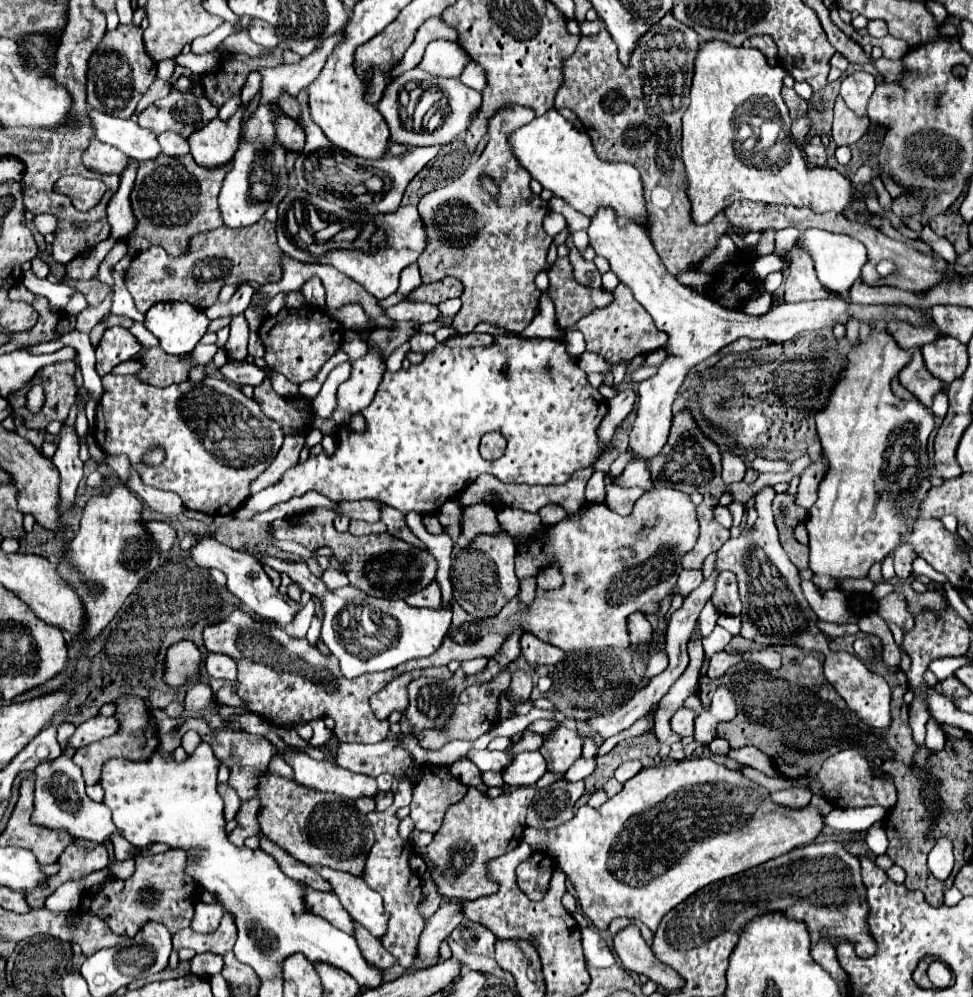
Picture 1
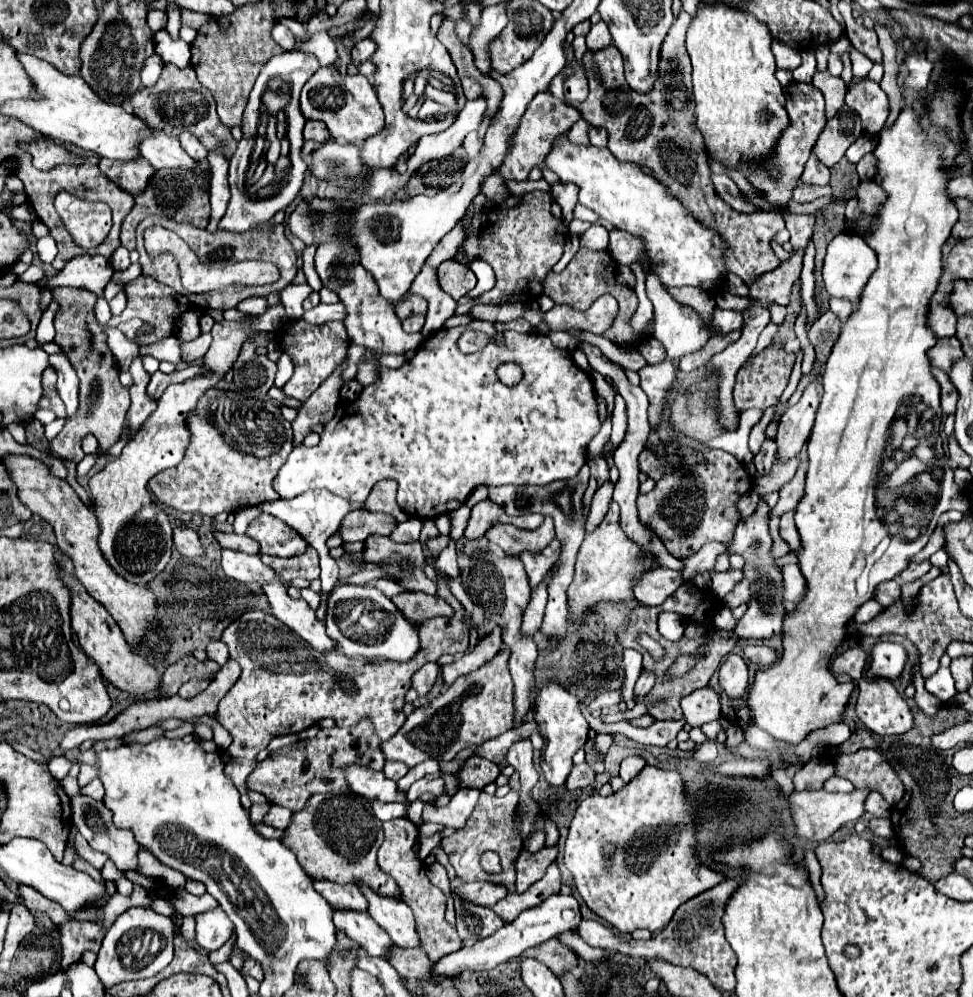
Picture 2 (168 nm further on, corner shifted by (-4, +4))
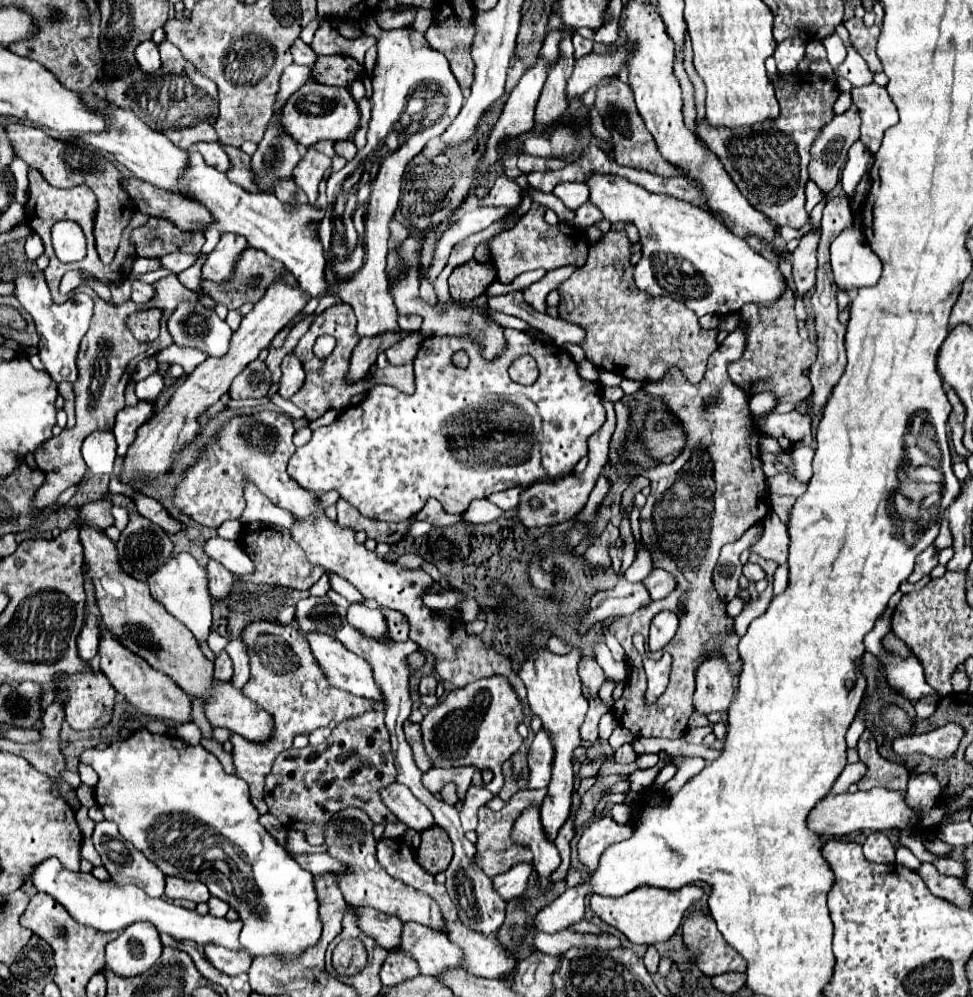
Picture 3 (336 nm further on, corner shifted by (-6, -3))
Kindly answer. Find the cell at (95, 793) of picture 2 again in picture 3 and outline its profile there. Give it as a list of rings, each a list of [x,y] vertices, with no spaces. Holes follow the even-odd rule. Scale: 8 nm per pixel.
[[[79,766],[79,776],[81,776],[81,782],[83,784],[87,784],[87,786],[91,786],[91,788],[95,788],[97,786],[97,774],[95,774],[95,770],[91,768],[91,766]]]

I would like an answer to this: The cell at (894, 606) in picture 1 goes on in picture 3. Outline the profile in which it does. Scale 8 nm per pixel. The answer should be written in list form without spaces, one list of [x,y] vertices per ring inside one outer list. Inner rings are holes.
[[[929,546],[929,548],[925,548],[925,550],[917,556],[917,560],[915,560],[915,570],[913,570],[913,574],[909,576],[909,582],[911,582],[911,584],[919,582],[923,576],[927,576],[927,574],[937,566],[937,554],[939,554],[939,552],[935,552],[935,548]]]

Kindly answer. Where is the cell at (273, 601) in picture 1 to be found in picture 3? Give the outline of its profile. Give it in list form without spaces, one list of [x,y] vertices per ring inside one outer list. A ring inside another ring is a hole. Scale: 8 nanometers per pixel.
[[[311,630],[311,632],[303,632],[303,636],[307,638],[307,642],[309,642],[309,646],[311,646],[311,652],[313,652],[315,660],[319,662],[319,666],[321,666],[321,670],[323,670],[323,674],[325,674],[325,678],[327,678],[327,682],[329,682],[331,686],[335,686],[335,688],[339,688],[339,690],[347,690],[347,692],[351,692],[351,694],[355,694],[355,696],[371,698],[371,700],[375,700],[377,704],[385,706],[385,704],[383,704],[383,696],[381,696],[381,692],[379,692],[379,686],[375,684],[375,680],[373,680],[373,676],[371,676],[371,666],[369,666],[363,658],[355,656],[353,652],[349,652],[339,640],[335,640],[335,638],[329,636],[329,634],[321,634],[321,632],[317,632],[317,630]]]

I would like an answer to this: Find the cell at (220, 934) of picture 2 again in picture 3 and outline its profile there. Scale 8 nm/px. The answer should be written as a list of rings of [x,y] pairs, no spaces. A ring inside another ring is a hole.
[[[203,944],[207,960],[221,972],[229,976],[247,974],[251,966],[251,956],[245,950],[229,950],[219,944]]]

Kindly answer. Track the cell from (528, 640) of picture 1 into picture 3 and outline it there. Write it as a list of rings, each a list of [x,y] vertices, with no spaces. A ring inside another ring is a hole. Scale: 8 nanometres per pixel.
[[[603,398],[603,408],[607,412],[607,422],[603,424],[603,428],[599,432],[595,432],[591,438],[589,438],[588,446],[588,459],[589,464],[585,468],[585,472],[581,474],[571,474],[567,476],[567,480],[557,480],[557,482],[539,482],[539,484],[533,484],[529,486],[527,490],[521,492],[519,496],[519,506],[517,506],[517,520],[521,524],[525,524],[527,528],[529,526],[541,526],[541,524],[563,524],[563,522],[569,522],[573,520],[579,510],[587,504],[587,498],[589,498],[589,492],[591,488],[595,486],[603,466],[607,464],[607,448],[609,448],[609,440],[611,440],[611,434],[615,430],[615,412],[613,412],[613,404],[609,400]]]

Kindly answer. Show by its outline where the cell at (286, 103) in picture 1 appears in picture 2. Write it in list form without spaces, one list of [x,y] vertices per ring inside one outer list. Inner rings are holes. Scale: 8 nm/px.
[[[307,121],[303,135],[305,135],[305,139],[313,139],[317,143],[325,143],[331,139],[329,129],[325,129],[325,123],[321,123],[321,121]]]

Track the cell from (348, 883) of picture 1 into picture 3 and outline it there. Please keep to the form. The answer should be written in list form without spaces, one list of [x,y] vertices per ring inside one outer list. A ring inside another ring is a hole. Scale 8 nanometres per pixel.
[[[405,922],[401,930],[401,950],[411,954],[421,974],[435,976],[445,968],[459,966],[461,952],[455,944],[447,940],[441,930],[425,928],[417,922]]]

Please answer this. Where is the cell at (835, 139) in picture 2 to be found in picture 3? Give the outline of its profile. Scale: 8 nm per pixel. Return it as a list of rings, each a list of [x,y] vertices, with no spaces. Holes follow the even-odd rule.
[[[849,108],[843,114],[837,114],[829,124],[823,126],[823,130],[819,132],[817,140],[811,146],[811,162],[809,162],[809,178],[815,180],[819,184],[819,188],[825,192],[824,199],[810,213],[810,217],[814,222],[813,232],[821,229],[821,219],[823,208],[827,202],[829,190],[839,182],[841,176],[841,168],[845,166],[847,160],[847,150],[859,140],[859,116],[855,112],[855,108]]]

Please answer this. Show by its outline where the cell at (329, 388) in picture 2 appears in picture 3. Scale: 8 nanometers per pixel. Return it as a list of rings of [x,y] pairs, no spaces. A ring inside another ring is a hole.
[[[381,336],[381,338],[361,338],[361,342],[355,346],[351,354],[351,364],[347,372],[347,384],[355,384],[363,380],[369,372],[369,368],[375,364],[377,354],[391,348],[395,342],[399,342],[399,336]]]

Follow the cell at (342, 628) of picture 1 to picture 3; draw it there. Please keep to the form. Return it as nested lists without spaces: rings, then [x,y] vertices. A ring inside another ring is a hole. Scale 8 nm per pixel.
[[[351,604],[347,608],[347,622],[363,636],[371,636],[377,642],[389,642],[387,620],[381,608],[369,608],[365,604]]]

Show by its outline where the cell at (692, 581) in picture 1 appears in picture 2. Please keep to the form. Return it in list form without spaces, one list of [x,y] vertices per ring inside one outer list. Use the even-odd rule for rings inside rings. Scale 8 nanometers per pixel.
[[[657,567],[635,581],[633,595],[641,605],[661,605],[669,595],[677,591],[679,585],[683,585],[679,571]]]

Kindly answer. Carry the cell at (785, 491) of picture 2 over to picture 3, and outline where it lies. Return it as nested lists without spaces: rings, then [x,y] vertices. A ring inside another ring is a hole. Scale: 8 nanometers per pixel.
[[[777,474],[765,480],[769,494],[777,494],[777,496],[803,496],[803,492],[807,490],[807,484],[797,482],[793,476],[789,474]]]

